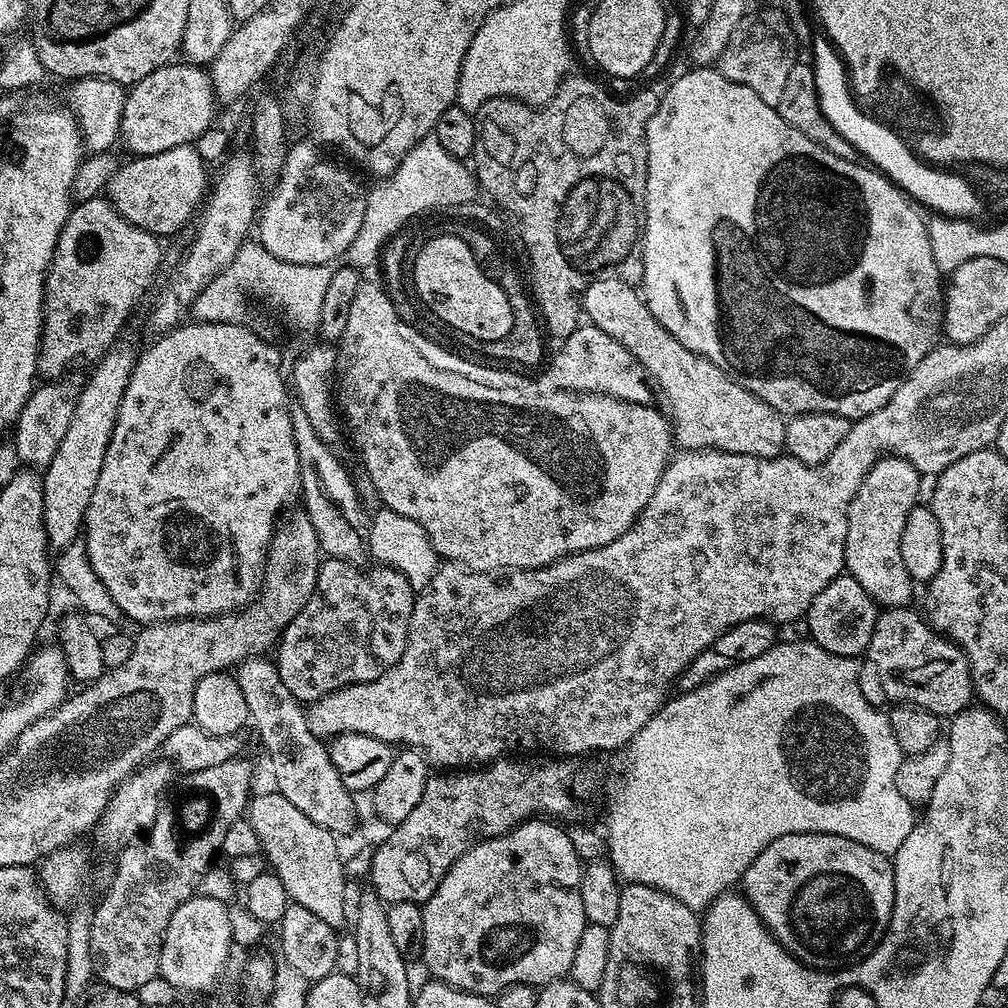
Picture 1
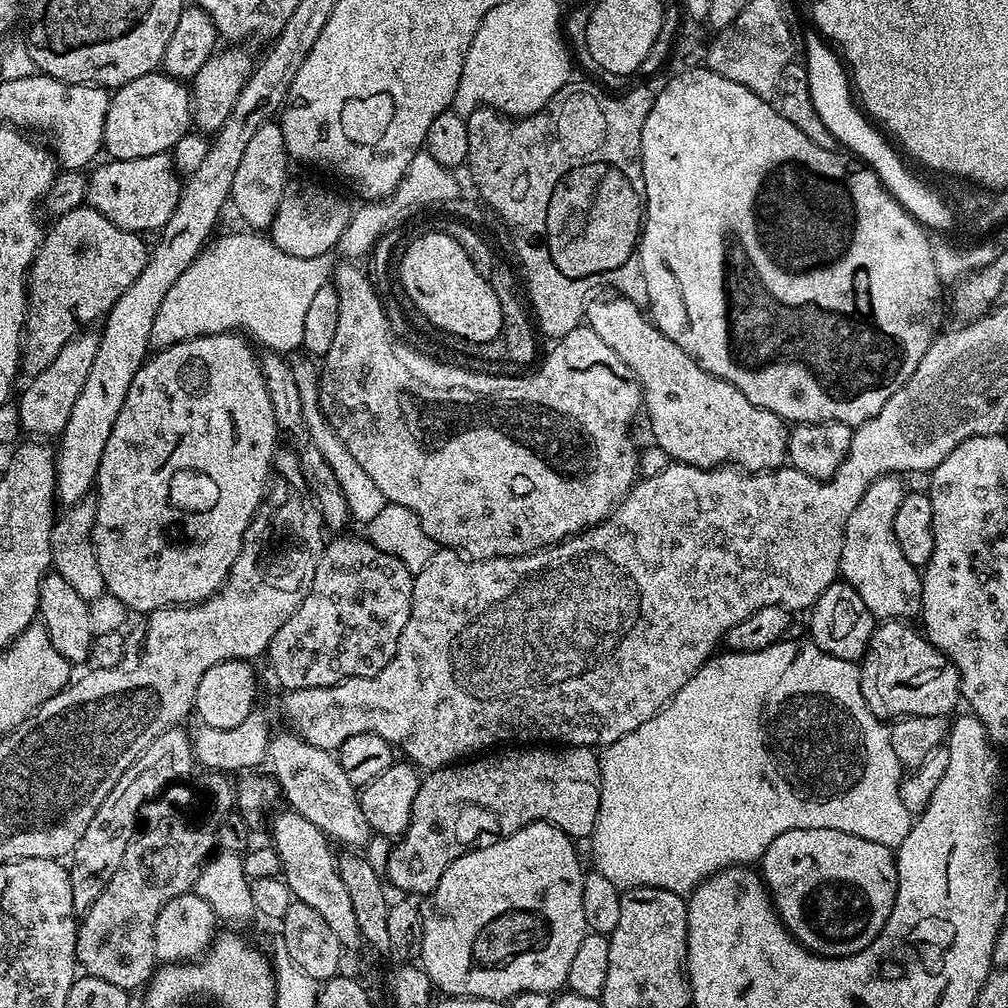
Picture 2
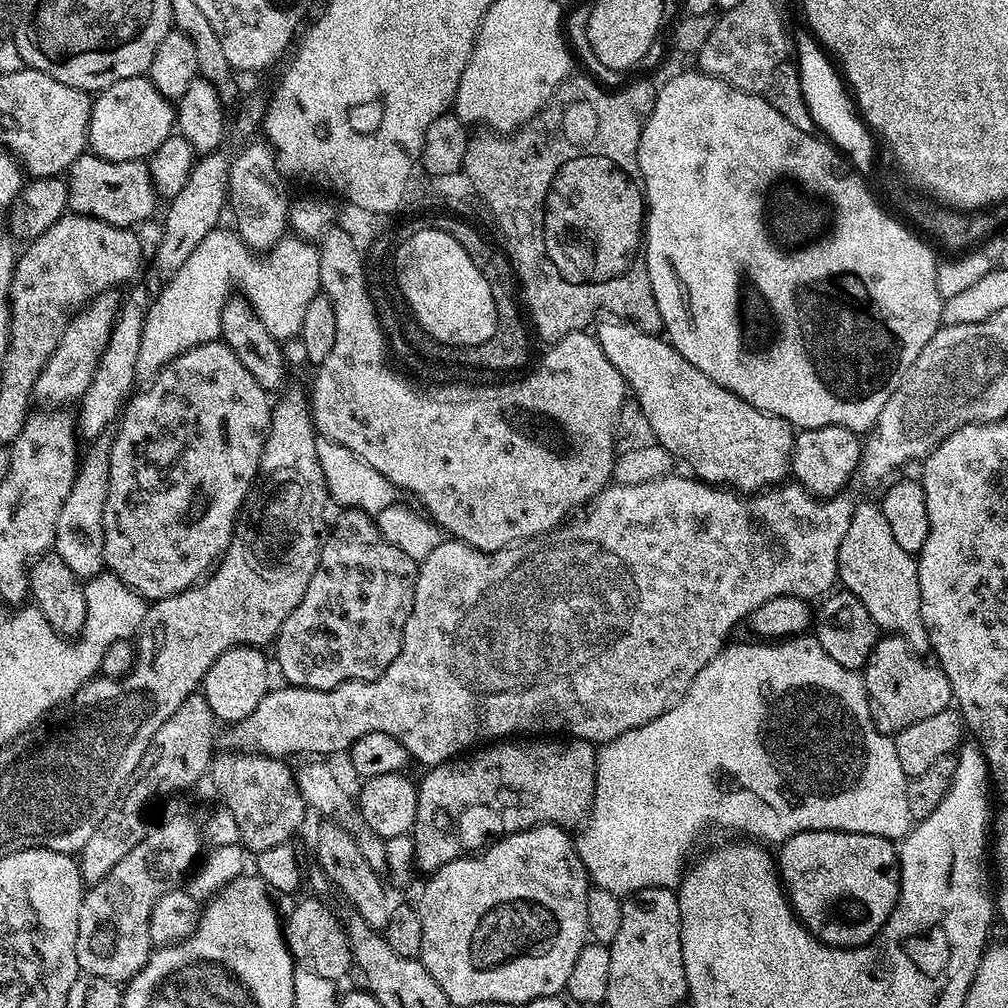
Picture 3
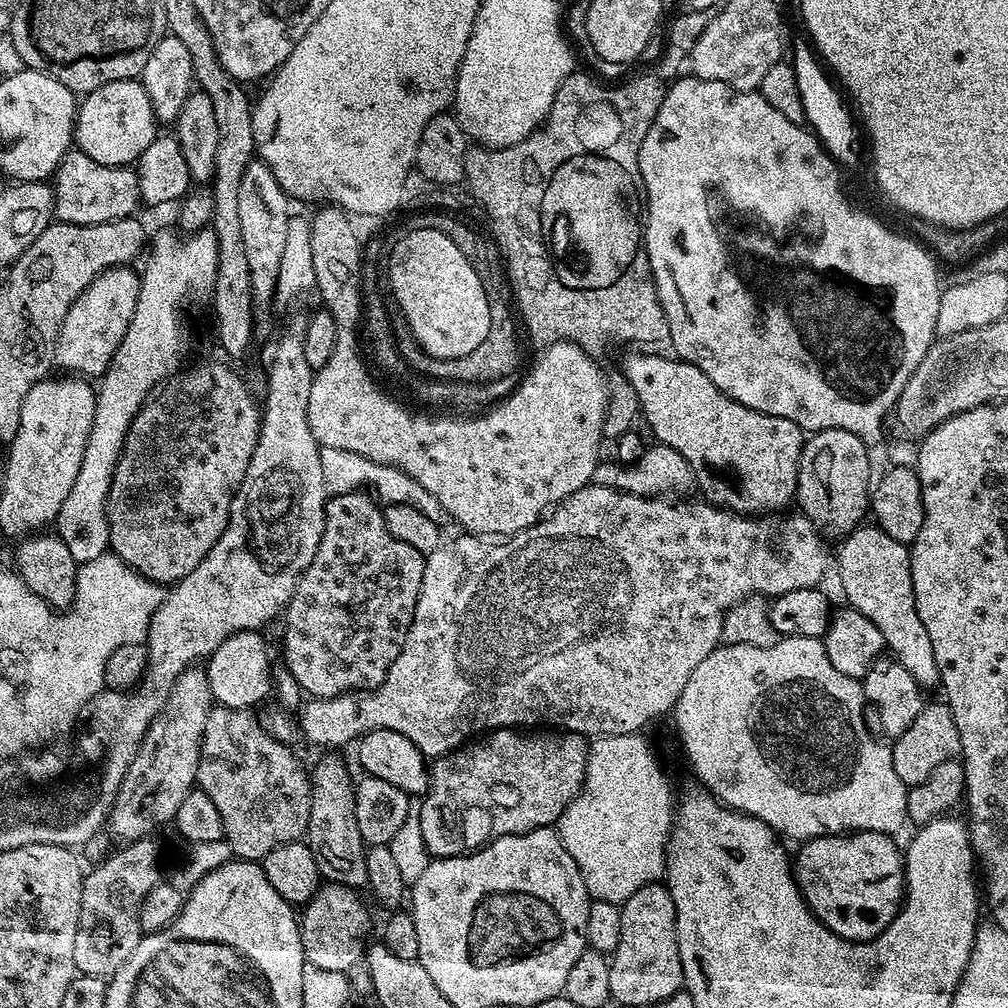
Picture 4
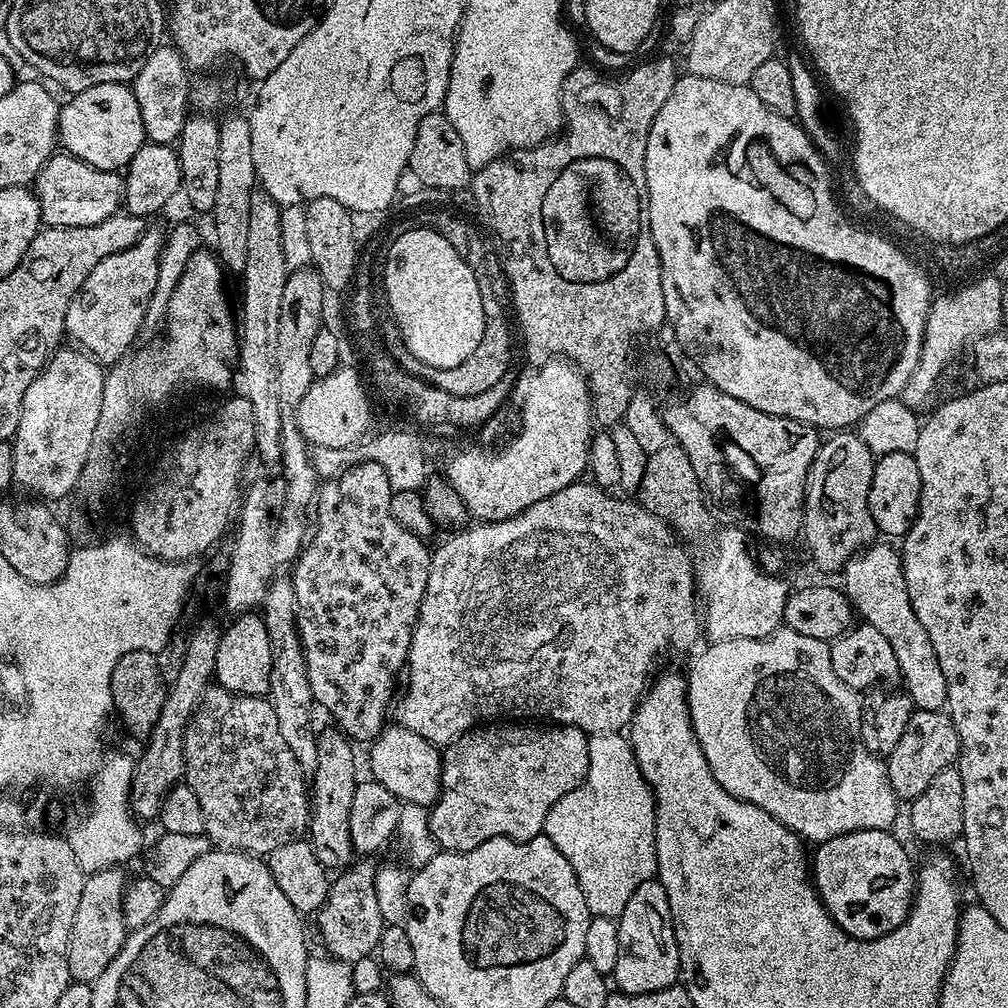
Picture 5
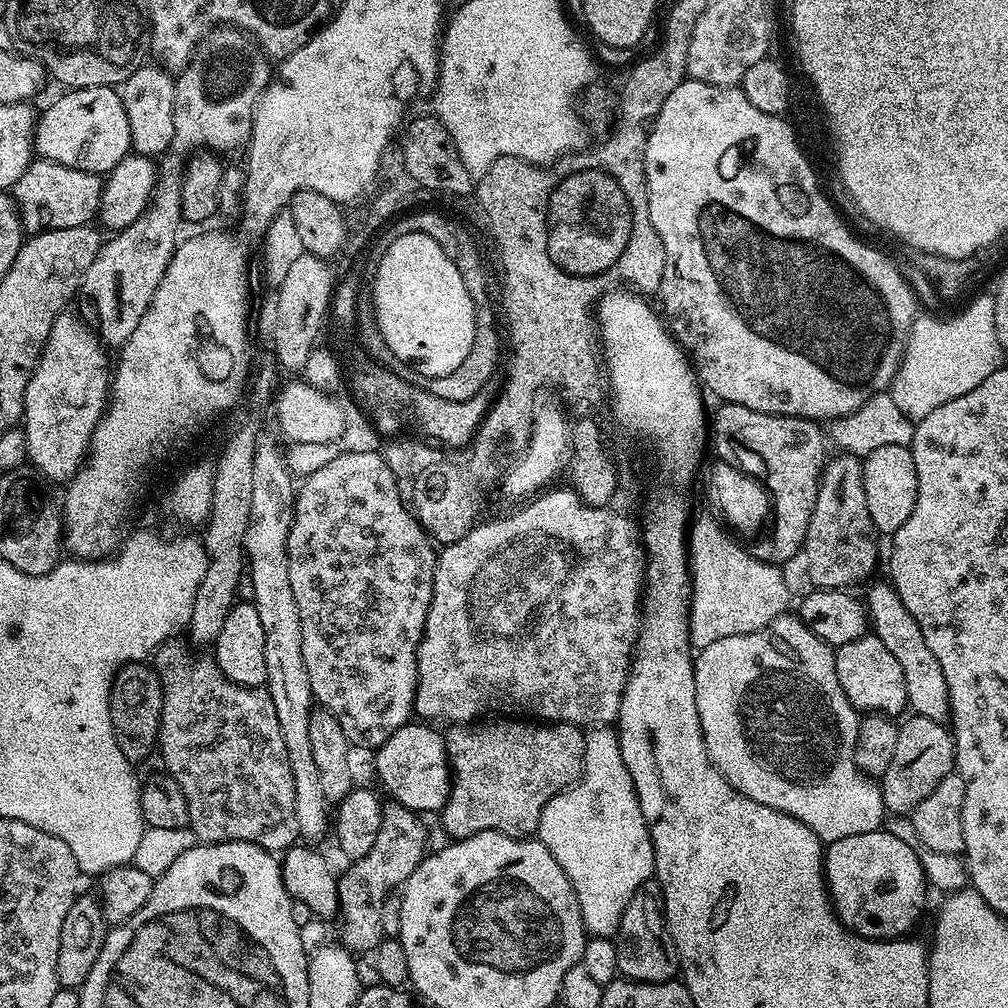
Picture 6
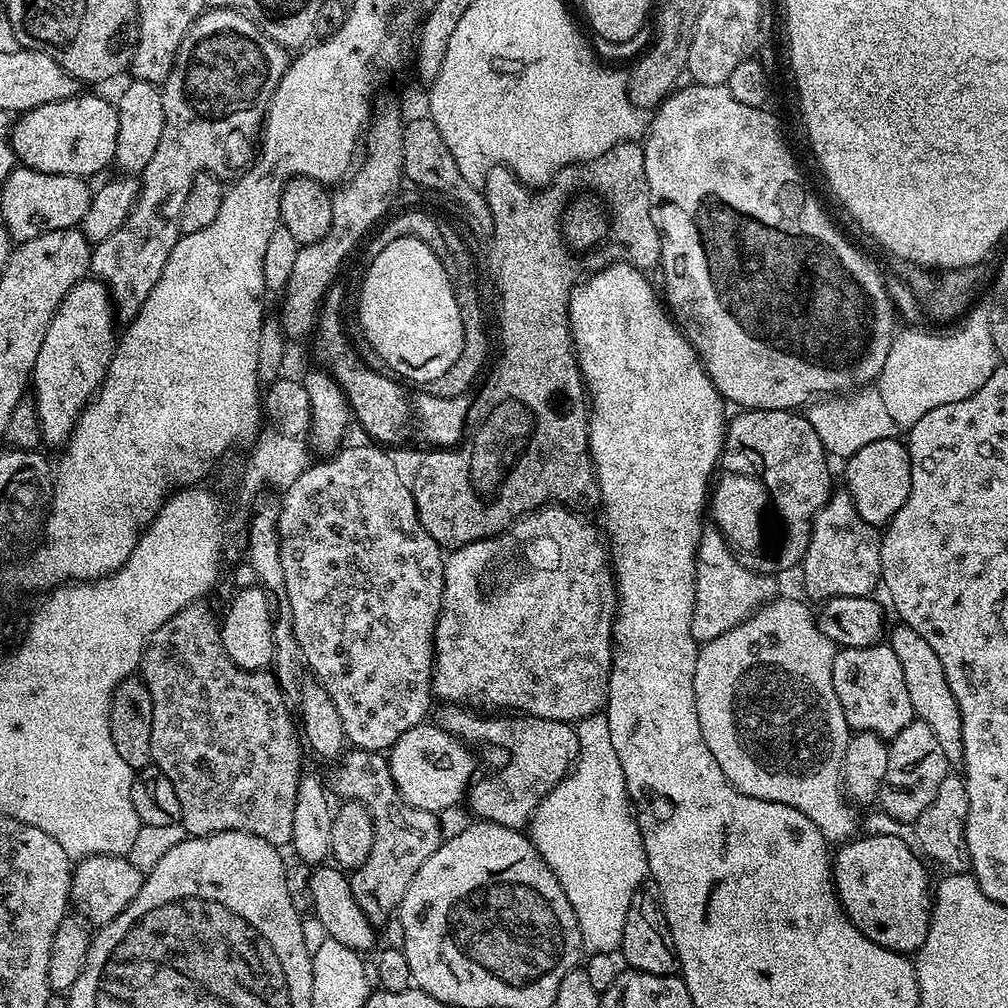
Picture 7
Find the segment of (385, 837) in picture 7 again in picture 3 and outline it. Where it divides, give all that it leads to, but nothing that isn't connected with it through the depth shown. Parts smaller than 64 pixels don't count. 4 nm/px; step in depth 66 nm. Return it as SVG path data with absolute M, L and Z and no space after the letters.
M304 900L301 904L293 903L282 927L284 940L288 944L288 953L299 967L337 982L345 979L353 965L352 951L339 915L332 916L331 910L320 900Z

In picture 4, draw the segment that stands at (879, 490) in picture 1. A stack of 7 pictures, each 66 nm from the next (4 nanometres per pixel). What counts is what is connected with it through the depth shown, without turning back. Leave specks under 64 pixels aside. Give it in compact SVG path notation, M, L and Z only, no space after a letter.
M861 526L852 531L849 536L843 537L839 543L840 553L835 553L834 568L840 571L840 588L844 591L847 603L858 614L866 614L878 630L882 630L887 651L894 655L900 664L910 670L914 682L918 682L925 690L934 689L940 683L938 662L934 662L934 646L930 642L930 634L926 634L926 626L922 626L922 618L918 618L918 610L914 606L914 582L910 574L910 548L909 545L894 542L890 534L886 534L878 526Z

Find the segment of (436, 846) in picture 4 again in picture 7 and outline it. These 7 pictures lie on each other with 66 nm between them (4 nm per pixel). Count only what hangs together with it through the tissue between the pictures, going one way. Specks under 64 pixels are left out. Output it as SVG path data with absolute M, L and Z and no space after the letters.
M444 702L431 713L430 720L477 753L484 752L482 764L488 767L488 773L484 777L481 775L466 793L466 804L476 815L473 817L524 830L529 827L532 815L546 794L564 781L574 761L579 758L578 734L567 720L547 720L523 714L492 715L496 716L475 716L467 707Z

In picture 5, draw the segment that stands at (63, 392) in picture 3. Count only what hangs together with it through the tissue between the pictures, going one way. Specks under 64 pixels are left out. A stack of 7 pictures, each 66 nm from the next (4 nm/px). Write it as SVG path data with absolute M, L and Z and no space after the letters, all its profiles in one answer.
M145 227L134 246L102 258L102 262L86 274L86 282L82 282L74 298L70 298L70 306L64 311L67 339L99 364L115 365L135 340L148 310L148 299L153 299L156 290L165 239L165 229Z

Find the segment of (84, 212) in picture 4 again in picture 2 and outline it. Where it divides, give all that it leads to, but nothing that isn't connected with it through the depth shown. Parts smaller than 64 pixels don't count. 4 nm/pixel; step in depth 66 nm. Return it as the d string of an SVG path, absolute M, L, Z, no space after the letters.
M163 152L150 154L146 158L109 159L107 163L97 163L91 169L88 176L87 207L98 210L98 214L127 232L159 233L166 226L166 222L170 222L182 189L182 180L172 163L171 155Z

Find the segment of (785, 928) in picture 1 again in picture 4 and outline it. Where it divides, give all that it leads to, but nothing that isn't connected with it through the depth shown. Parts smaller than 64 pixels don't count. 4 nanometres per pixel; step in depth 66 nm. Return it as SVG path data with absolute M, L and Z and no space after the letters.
M849 832L803 841L794 852L794 875L815 916L844 942L883 937L906 895L902 848L886 832Z

